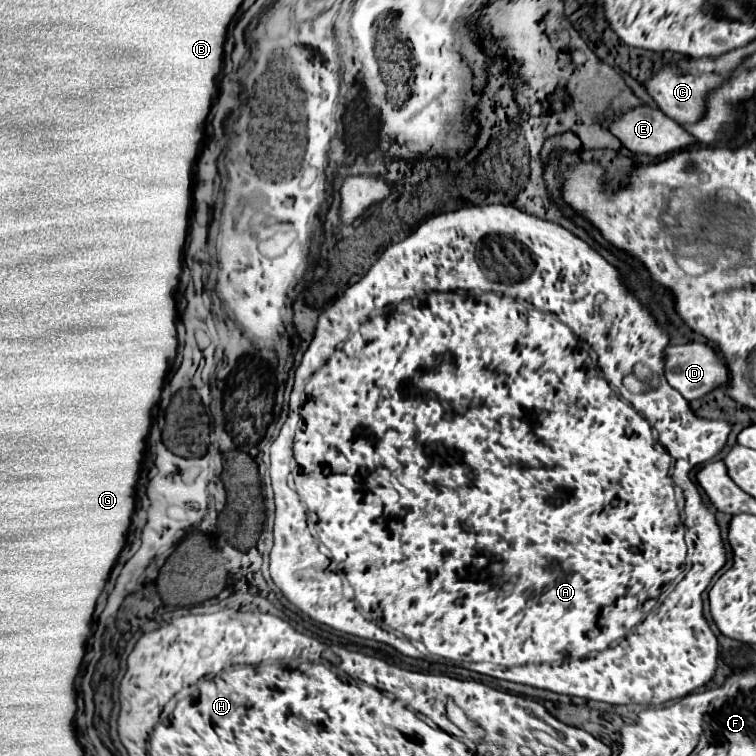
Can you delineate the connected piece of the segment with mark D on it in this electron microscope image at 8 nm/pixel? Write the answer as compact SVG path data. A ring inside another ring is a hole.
M701 342L667 346L665 348L665 378L677 392L681 392L685 400L691 402L705 396L715 386L727 384L727 366L717 358L717 354L707 344L701 344Z

